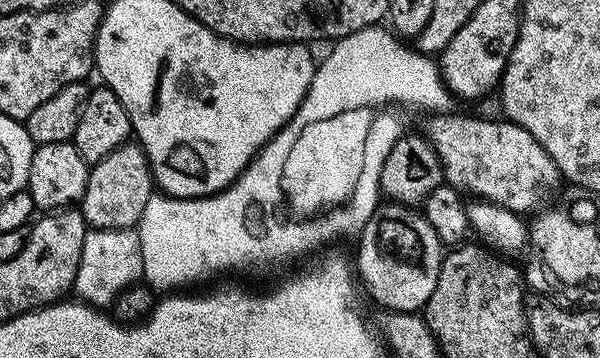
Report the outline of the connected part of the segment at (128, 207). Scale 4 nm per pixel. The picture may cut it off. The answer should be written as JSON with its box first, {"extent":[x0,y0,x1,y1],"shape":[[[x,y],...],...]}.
{"extent":[79,141,155,230],"shape":[[[130,141],[90,166],[87,189],[81,198],[79,210],[92,229],[127,230],[136,228],[143,217],[143,208],[154,194],[155,184],[149,169],[149,158],[140,145]]]}

